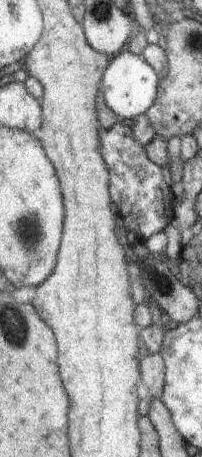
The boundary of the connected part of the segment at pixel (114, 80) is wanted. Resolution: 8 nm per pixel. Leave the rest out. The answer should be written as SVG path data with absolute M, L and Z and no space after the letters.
M119 52L117 57L110 59L109 67L105 69L101 77L100 91L103 91L103 98L111 111L114 111L121 119L133 120L155 103L159 80L155 69L142 56Z

